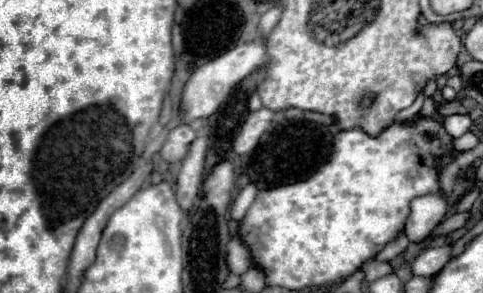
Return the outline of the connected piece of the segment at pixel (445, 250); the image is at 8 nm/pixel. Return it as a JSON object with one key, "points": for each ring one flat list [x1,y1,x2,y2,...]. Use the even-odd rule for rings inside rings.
{"points":[[443,246,443,248,427,248,423,254,419,254,415,258,413,274,421,274,421,276,423,274,425,276,437,274,449,262,449,252,451,252,449,246]]}

